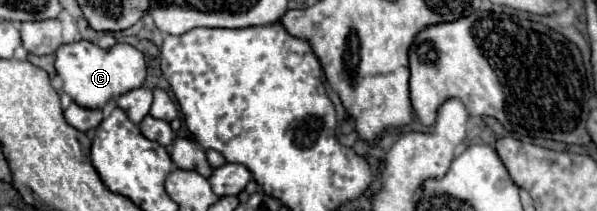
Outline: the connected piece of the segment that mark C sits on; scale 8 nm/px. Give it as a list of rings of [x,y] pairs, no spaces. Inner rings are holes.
[[[90,41],[66,43],[56,51],[56,73],[64,83],[64,93],[72,97],[80,107],[98,107],[102,109],[110,99],[116,99],[136,87],[146,79],[144,55],[126,43],[118,43],[110,49],[102,49]]]

